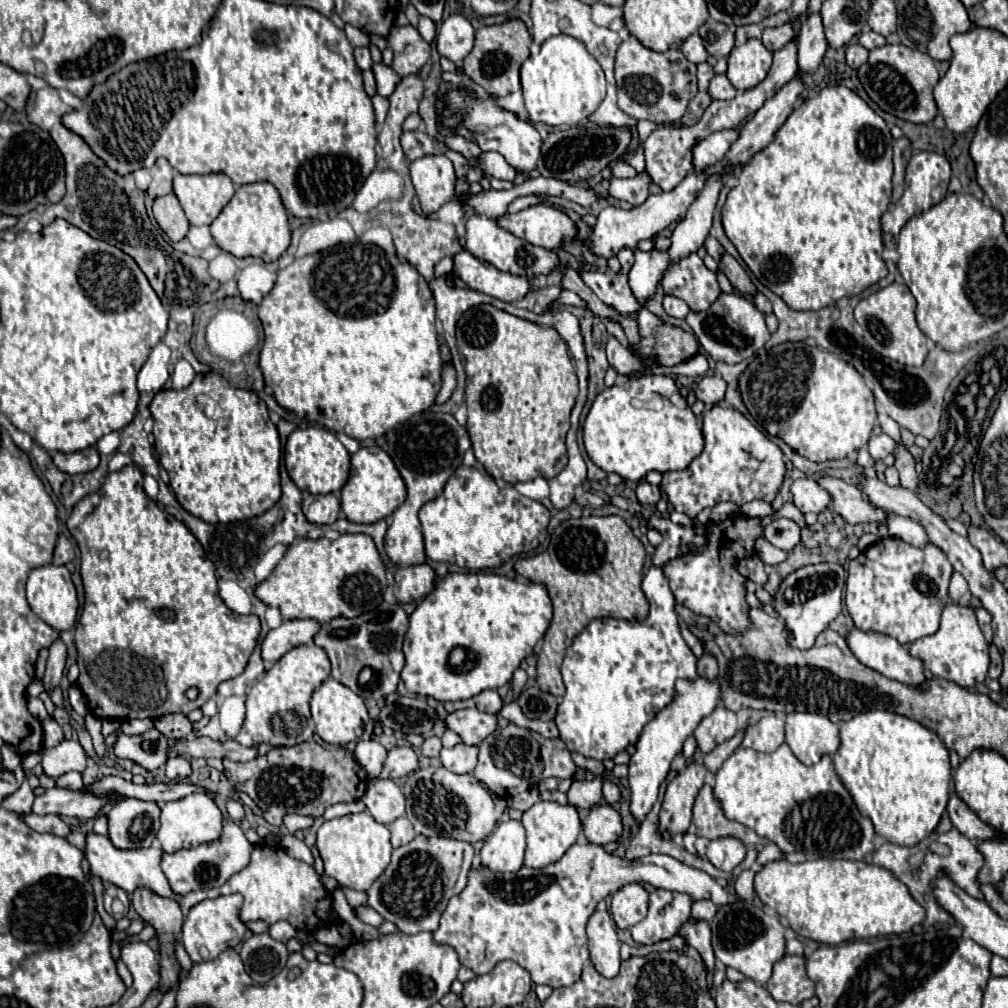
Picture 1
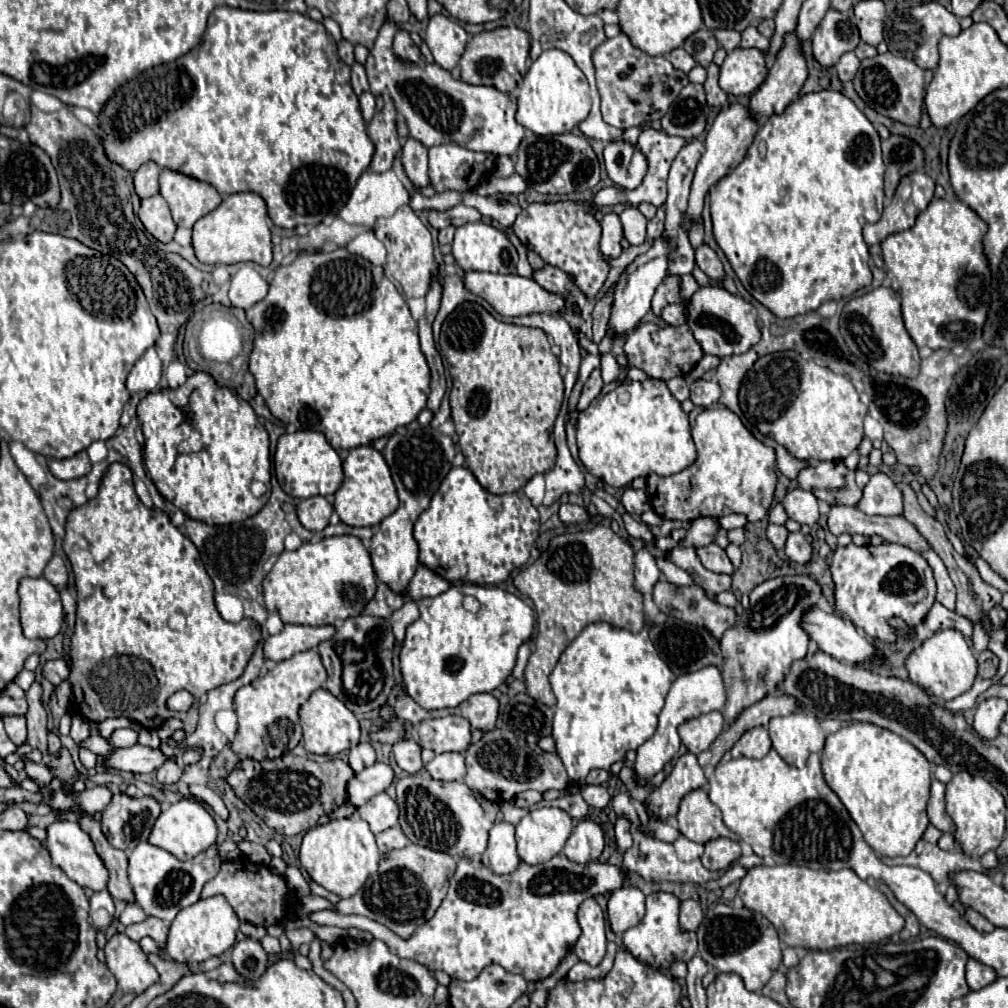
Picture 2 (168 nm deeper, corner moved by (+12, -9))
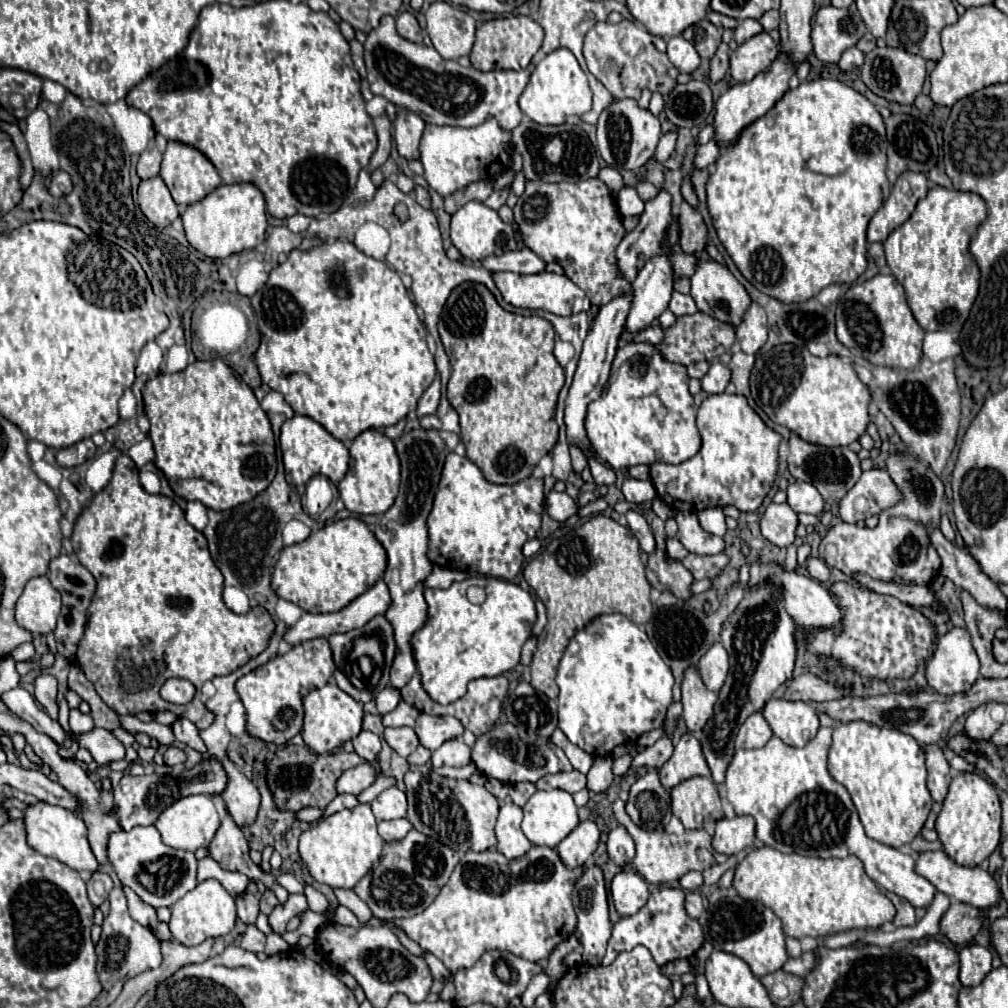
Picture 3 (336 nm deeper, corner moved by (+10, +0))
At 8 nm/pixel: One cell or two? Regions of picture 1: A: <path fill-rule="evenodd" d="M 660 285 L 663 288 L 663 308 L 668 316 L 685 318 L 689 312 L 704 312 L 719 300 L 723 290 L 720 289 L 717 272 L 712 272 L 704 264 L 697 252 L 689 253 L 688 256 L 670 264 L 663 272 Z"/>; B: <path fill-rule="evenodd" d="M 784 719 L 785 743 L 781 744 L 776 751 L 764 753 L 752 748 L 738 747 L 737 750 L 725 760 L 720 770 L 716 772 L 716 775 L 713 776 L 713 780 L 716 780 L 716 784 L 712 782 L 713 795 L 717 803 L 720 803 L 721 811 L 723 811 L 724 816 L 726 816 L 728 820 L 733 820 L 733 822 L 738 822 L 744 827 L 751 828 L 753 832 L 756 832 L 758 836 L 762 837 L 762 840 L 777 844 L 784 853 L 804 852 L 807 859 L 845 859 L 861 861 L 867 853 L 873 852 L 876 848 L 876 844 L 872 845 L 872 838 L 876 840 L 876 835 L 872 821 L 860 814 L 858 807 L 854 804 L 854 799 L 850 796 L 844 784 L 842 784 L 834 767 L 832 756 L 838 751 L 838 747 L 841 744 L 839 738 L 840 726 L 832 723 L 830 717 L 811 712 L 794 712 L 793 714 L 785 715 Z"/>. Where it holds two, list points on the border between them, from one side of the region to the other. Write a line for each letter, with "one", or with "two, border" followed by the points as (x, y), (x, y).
A: two, border (666, 296), (673, 295), (679, 297), (691, 311)
B: two, border (784, 743), (806, 765), (816, 763), (825, 754), (831, 756)

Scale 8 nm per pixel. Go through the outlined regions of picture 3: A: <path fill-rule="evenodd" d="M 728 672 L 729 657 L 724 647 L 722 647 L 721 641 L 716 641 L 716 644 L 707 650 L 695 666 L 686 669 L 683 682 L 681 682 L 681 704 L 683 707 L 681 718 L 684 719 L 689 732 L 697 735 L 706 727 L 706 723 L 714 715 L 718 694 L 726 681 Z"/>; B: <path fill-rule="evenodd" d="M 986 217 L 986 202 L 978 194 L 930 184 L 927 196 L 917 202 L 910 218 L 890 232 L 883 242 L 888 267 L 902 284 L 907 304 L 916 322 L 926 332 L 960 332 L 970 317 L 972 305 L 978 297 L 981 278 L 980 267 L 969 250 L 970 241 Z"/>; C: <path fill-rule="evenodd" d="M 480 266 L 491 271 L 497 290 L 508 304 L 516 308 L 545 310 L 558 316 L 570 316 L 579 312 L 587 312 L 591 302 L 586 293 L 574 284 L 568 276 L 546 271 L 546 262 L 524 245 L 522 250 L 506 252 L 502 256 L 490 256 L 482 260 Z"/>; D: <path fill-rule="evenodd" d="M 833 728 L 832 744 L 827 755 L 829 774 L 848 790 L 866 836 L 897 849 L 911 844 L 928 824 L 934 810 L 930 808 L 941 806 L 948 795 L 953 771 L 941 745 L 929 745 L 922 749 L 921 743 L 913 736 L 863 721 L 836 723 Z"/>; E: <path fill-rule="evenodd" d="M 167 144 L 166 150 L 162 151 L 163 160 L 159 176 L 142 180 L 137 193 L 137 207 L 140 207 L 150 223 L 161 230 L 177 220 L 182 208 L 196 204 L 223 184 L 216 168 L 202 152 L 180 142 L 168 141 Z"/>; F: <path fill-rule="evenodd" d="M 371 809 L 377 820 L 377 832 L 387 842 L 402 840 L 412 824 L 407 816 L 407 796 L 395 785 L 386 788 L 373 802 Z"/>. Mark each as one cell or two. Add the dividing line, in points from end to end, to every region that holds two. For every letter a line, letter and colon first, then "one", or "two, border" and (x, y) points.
A: two, border (695, 666), (701, 681), (717, 695)
B: one
C: two, border (491, 272), (499, 270), (514, 271), (518, 274), (546, 272)
D: two, border (925, 749), (926, 787), (936, 805)
E: two, border (159, 174), (173, 201), (180, 209)
F: two, border (405, 817), (391, 819), (377, 822)

